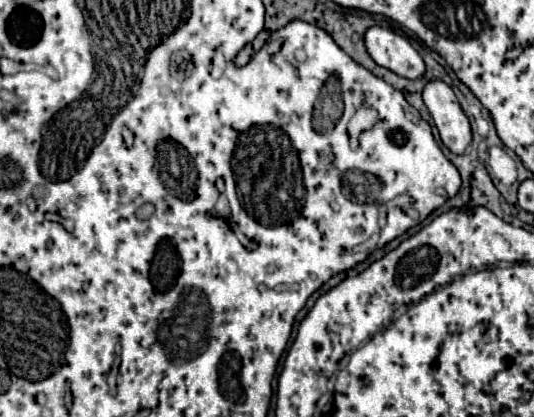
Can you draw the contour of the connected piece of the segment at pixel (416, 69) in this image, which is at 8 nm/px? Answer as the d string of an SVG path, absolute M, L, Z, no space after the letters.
M371 27L365 33L365 45L373 61L401 77L417 79L425 73L425 63L413 45L391 29Z

